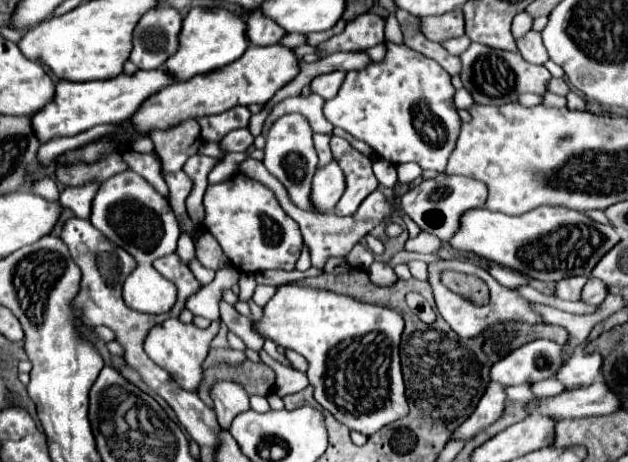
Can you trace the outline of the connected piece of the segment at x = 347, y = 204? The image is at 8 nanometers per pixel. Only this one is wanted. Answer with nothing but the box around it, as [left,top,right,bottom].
[331,136,379,216]

